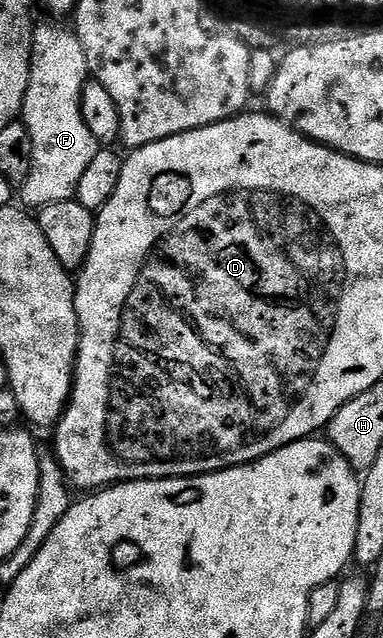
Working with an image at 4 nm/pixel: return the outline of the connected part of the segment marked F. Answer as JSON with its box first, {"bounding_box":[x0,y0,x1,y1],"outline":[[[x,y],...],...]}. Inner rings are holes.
{"bounding_box":[18,23,102,210],"outline":[[[37,23],[32,29],[30,82],[26,86],[22,113],[22,122],[28,127],[32,143],[32,165],[26,182],[18,188],[19,203],[28,210],[39,210],[54,202],[66,202],[73,199],[83,172],[90,167],[94,154],[102,147],[94,138],[94,134],[90,134],[86,122],[82,122],[82,90],[90,79],[86,50],[82,50],[82,42],[78,42],[76,33],[71,27],[63,28],[60,25],[63,23],[52,23],[56,24]]]}

